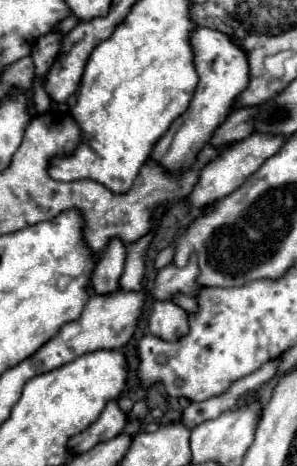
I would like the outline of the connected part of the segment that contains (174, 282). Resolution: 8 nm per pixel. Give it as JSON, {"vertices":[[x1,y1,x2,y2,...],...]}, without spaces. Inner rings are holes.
{"vertices":[[190,255,186,267,176,267,174,263,170,263,158,271,150,297,158,301,170,301,176,293,196,297,200,289,196,279,198,279,198,261,196,255]]}

